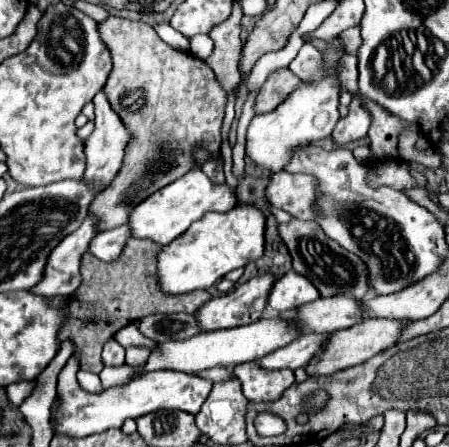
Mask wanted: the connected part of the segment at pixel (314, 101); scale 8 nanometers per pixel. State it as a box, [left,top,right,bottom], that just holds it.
[245,38,343,172]

